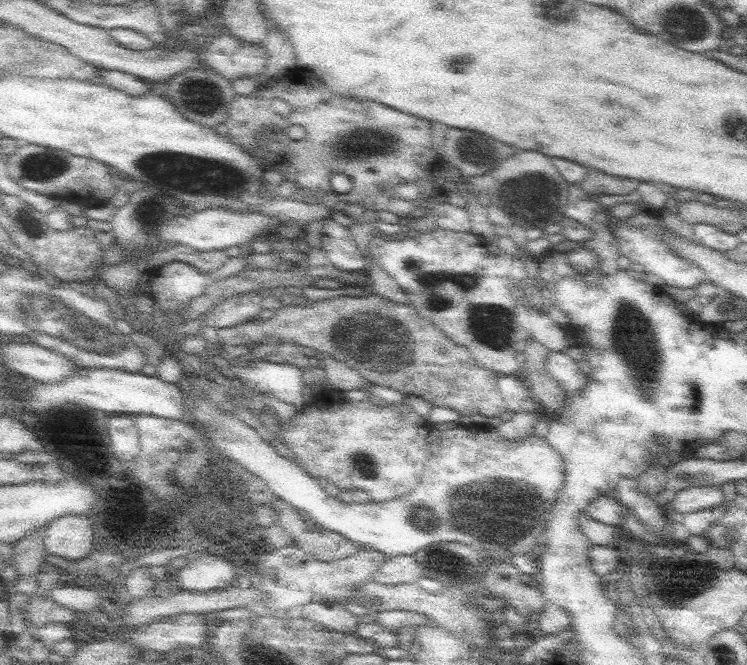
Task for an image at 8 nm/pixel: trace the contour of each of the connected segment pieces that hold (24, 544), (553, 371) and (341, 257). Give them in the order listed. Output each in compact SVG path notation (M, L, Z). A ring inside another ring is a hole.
M48 525L37 528L30 535L24 536L23 539L16 542L14 564L19 578L37 575L40 572L47 555L44 542L47 528Z
M566 351L551 352L547 359L547 367L548 372L570 397L578 394L589 379L589 375L578 367L578 361L572 359Z
M332 217L324 218L323 222L321 249L332 265L347 272L367 271L365 255L356 245L349 227L339 224Z

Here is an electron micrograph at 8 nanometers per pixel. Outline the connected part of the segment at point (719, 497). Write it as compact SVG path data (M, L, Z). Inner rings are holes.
M694 486L678 492L673 498L674 513L688 514L722 504L724 492L720 486Z

